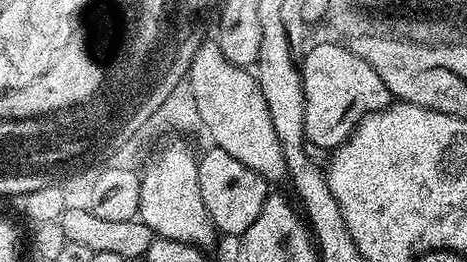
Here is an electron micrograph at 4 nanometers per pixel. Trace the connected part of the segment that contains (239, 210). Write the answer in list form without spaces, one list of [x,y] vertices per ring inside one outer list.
[[[209,146],[205,153],[200,153],[197,162],[199,174],[199,194],[203,194],[203,206],[207,206],[207,214],[213,220],[213,227],[218,233],[226,232],[233,238],[240,238],[259,218],[259,210],[263,210],[263,202],[271,195],[271,188],[251,166],[243,166],[239,158],[231,158],[227,150]]]

